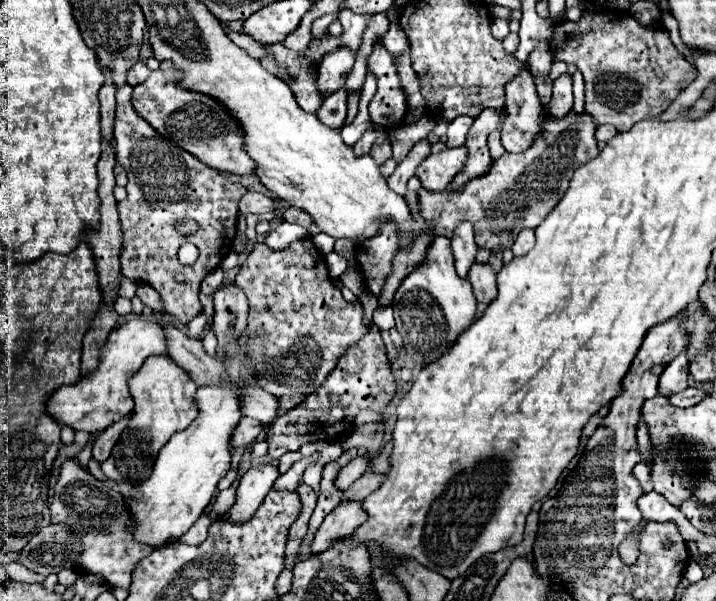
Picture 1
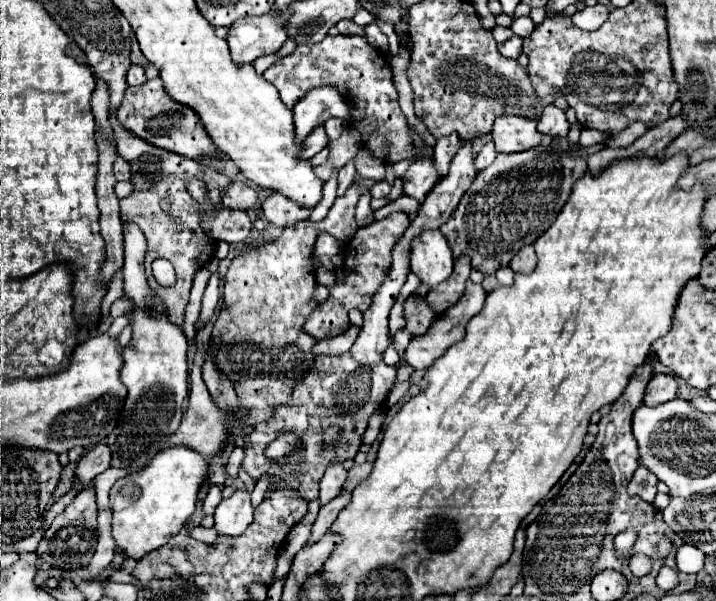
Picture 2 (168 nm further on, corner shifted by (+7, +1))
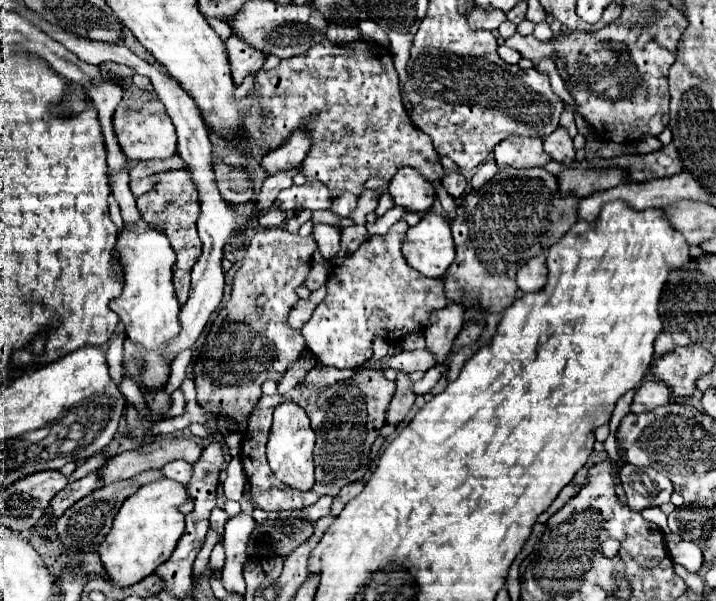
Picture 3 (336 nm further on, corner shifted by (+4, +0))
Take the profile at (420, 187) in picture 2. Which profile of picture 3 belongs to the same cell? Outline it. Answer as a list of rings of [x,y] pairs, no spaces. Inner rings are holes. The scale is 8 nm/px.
[[[401,168],[391,184],[389,194],[393,196],[393,202],[397,206],[407,208],[409,212],[425,212],[431,208],[435,200],[435,190],[429,180],[423,180],[423,176],[415,170]]]

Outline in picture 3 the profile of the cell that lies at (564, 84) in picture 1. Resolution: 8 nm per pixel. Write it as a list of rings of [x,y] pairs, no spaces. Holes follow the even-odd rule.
[[[559,126],[555,132],[551,132],[547,138],[545,138],[545,144],[543,148],[547,150],[547,154],[553,158],[553,160],[559,160],[559,162],[565,162],[565,164],[571,164],[575,160],[575,148],[573,148],[573,138],[569,136],[569,132]]]

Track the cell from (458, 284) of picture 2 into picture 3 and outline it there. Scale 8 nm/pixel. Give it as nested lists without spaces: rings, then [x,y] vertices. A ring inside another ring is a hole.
[[[449,300],[445,308],[431,312],[429,324],[427,324],[423,336],[425,336],[427,348],[431,348],[431,352],[435,352],[437,364],[441,364],[445,360],[445,356],[449,354],[451,344],[463,326],[463,314],[465,314],[463,300],[459,300],[459,302]]]

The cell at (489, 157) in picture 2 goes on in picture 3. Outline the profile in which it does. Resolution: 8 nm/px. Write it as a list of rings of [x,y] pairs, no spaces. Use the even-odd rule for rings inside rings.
[[[487,160],[487,162],[483,162],[483,164],[477,166],[475,176],[471,178],[471,186],[473,186],[473,188],[479,188],[479,186],[483,186],[485,182],[489,182],[495,174],[497,174],[497,162],[495,162],[495,160]]]

